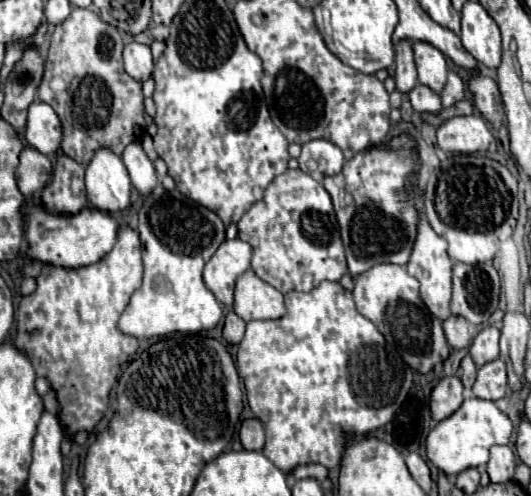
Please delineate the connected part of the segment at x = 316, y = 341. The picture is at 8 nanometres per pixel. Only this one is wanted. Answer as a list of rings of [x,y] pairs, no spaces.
[[[321,282],[317,288],[313,288],[311,292],[287,292],[285,294],[285,304],[287,304],[287,314],[279,320],[251,320],[247,322],[247,330],[245,330],[245,336],[239,344],[239,350],[237,350],[237,370],[239,370],[239,376],[243,378],[245,382],[245,390],[247,390],[247,402],[249,402],[249,408],[253,410],[253,414],[257,418],[261,418],[261,424],[265,428],[265,434],[267,434],[267,442],[265,442],[265,448],[263,448],[263,454],[285,474],[289,474],[295,466],[301,466],[301,464],[321,464],[325,466],[327,470],[333,470],[339,466],[341,462],[341,456],[345,452],[345,448],[349,446],[349,442],[355,442],[355,440],[361,440],[363,436],[367,436],[369,432],[385,426],[393,416],[395,412],[401,408],[401,404],[405,402],[407,398],[407,392],[411,388],[411,378],[413,378],[413,370],[411,368],[405,368],[405,372],[395,372],[389,362],[387,362],[387,352],[385,352],[385,338],[383,334],[375,328],[375,324],[371,320],[367,320],[365,316],[361,316],[357,310],[355,310],[355,304],[353,304],[353,294],[349,290],[345,290],[339,282]]]

